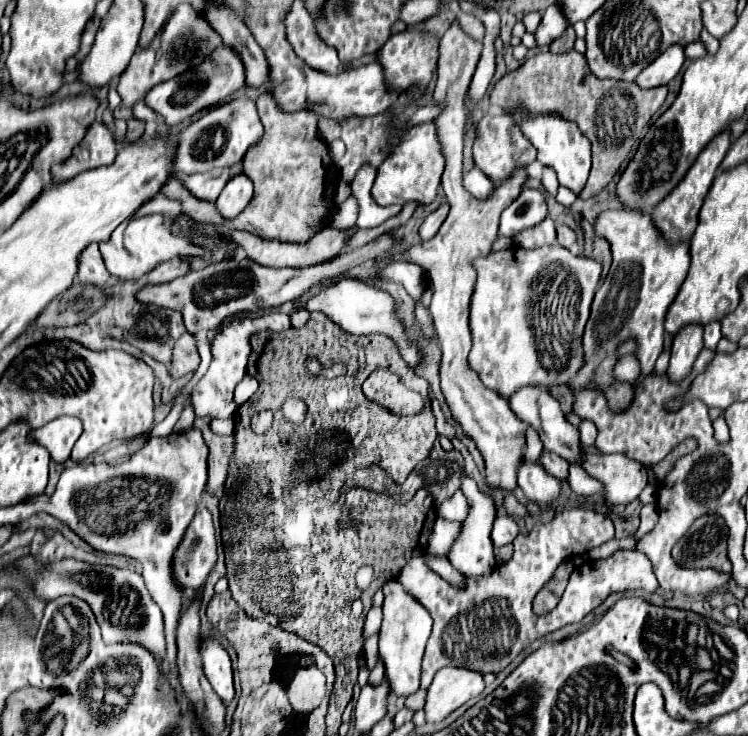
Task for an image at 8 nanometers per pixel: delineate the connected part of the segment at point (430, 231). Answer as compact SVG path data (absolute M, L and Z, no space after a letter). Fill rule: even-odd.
M441 204L435 212L431 212L431 214L425 218L425 222L421 224L421 228L419 228L421 238L423 238L423 240L431 240L431 238L439 232L439 228L441 228L441 224L445 222L447 214L449 214L449 204Z

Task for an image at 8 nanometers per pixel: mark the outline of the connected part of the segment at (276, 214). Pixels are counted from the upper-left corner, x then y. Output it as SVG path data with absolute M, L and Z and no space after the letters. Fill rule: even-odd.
M265 90L257 98L257 112L265 132L243 158L245 174L255 184L255 196L237 218L225 220L223 226L229 230L245 230L261 238L305 244L325 226L329 208L325 208L323 214L321 202L327 200L327 206L333 204L337 170L331 164L325 142L317 134L317 116L313 110L279 110L277 100Z

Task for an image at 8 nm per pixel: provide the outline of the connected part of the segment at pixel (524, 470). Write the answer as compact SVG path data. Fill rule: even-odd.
M523 462L519 472L519 486L525 492L529 502L545 508L545 506L551 506L553 500L559 498L563 480L551 476L541 464Z

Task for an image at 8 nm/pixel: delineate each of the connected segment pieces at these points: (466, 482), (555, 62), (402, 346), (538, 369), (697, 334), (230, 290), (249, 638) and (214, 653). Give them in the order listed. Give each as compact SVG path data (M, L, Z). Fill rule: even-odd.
M469 476L461 478L461 490L467 496L467 500L471 502L471 512L465 518L465 528L463 528L461 538L453 544L453 548L449 552L449 562L459 572L463 572L465 576L489 576L497 566L495 554L493 554L493 544L491 544L491 538L489 538L491 526L493 526L493 520L495 520L495 504L489 496L479 492L475 480L471 480Z
M575 48L563 54L539 52L525 60L517 70L507 72L491 90L491 104L501 106L505 112L511 112L519 102L529 112L545 112L557 110L569 120L577 122L581 132L591 140L593 146L593 168L585 188L579 198L589 198L597 194L603 186L609 184L613 174L627 162L641 136L645 134L651 116L665 102L667 86L657 88L641 88L637 82L613 80L613 78L597 78L589 70L585 54Z
M341 278L335 284L323 288L317 296L309 298L307 304L305 304L305 310L309 310L310 313L319 310L323 314L329 314L329 318L333 322L337 322L345 332L351 332L351 334L357 334L357 336L367 334L367 332L381 332L381 334L393 338L399 346L399 352L401 352L403 360L409 364L409 368L415 368L415 364L419 360L417 346L411 346L407 342L407 338L401 330L401 324L393 318L393 298L387 292L377 290L367 282Z
M557 244L541 246L535 250L507 248L501 252L491 252L487 258L475 260L477 284L471 300L471 328L473 328L473 348L469 354L469 364L479 372L485 386L509 398L513 390L537 384L553 386L567 384L581 360L581 336L585 322L589 318L591 300L595 296L601 264L587 256L573 256L567 248Z
M685 326L673 336L671 360L667 368L667 378L671 382L681 382L691 374L693 362L703 350L703 328L701 326Z
M381 234L379 238L375 238L373 242L361 246L361 248L351 248L345 254L339 254L337 258L325 260L323 264L305 266L305 268L269 268L269 266L261 266L261 264L253 262L251 258L243 258L243 260L221 260L221 262L209 264L203 270L189 272L191 264L187 260L173 258L173 260L159 264L155 270L149 272L149 276L147 276L149 286L145 286L137 294L137 298L141 302L151 302L151 304L157 304L163 308L179 310L183 314L185 326L191 334L185 332L177 340L175 350L173 350L173 362L169 368L175 378L181 378L189 372L195 372L199 366L197 340L193 334L211 330L211 328L219 328L219 324L225 322L229 316L235 316L241 312L259 312L259 310L277 308L285 302L293 302L303 292L307 292L313 284L333 280L333 278L341 276L343 272L359 266L365 260L375 260L377 256L389 252L393 246L395 246L393 234ZM165 282L169 282L169 284L165 284ZM151 284L159 284L159 286L151 286Z
M223 592L223 594L215 594L207 606L207 618L209 624L223 634L229 644L235 648L237 658L239 658L239 680L241 680L241 700L239 700L239 708L243 704L243 700L249 696L249 692L265 682L271 682L273 676L273 664L277 662L277 654L311 654L315 658L315 664L321 668L321 672L325 674L327 682L333 682L333 660L327 656L325 650L321 650L319 646L303 640L299 634L295 632L287 632L281 630L277 626L271 626L269 622L259 622L255 618L249 618L231 598L231 592Z
M201 636L201 656L205 676L209 678L213 690L223 702L229 702L233 698L233 672L229 654L221 648L217 640L203 640Z

